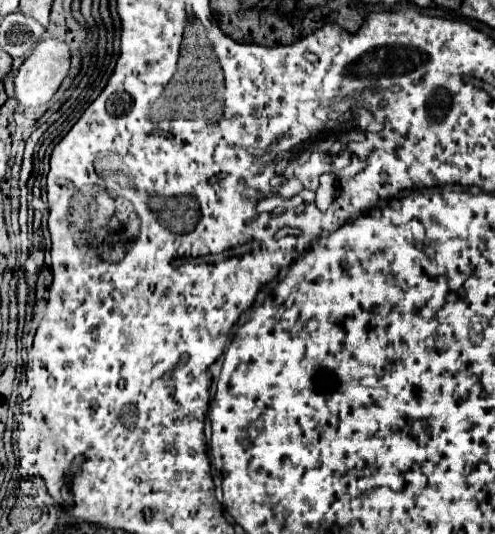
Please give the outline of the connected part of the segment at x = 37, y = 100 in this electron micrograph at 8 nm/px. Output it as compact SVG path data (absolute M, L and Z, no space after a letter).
M44 38L38 42L34 52L24 60L16 74L16 98L20 100L22 106L42 106L50 102L50 98L56 94L60 88L62 80L70 72L70 48L64 40L60 38Z

